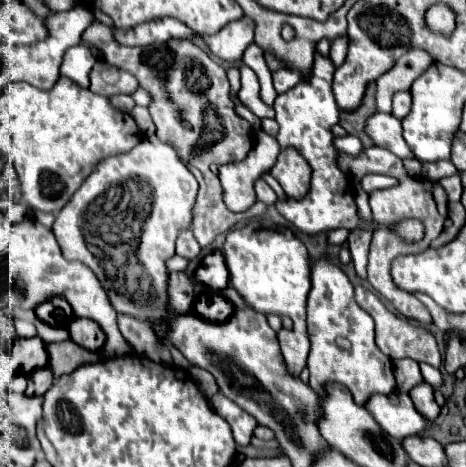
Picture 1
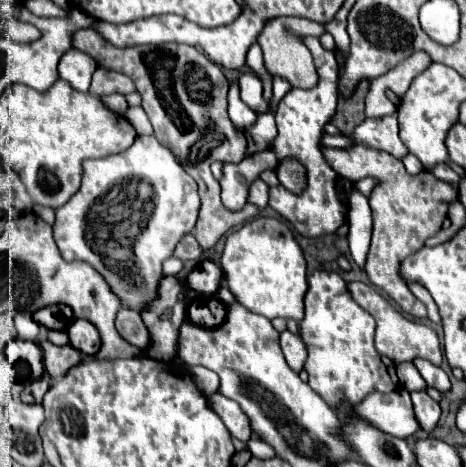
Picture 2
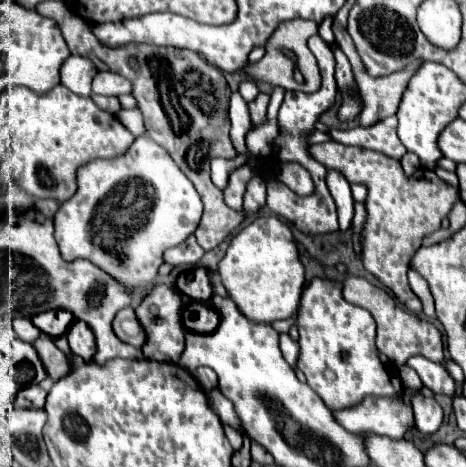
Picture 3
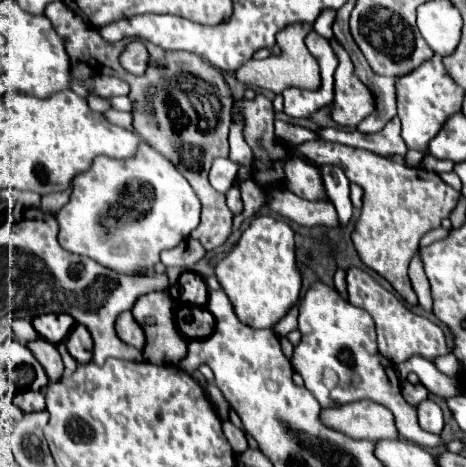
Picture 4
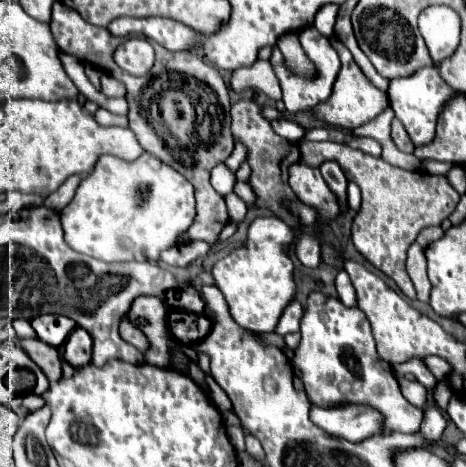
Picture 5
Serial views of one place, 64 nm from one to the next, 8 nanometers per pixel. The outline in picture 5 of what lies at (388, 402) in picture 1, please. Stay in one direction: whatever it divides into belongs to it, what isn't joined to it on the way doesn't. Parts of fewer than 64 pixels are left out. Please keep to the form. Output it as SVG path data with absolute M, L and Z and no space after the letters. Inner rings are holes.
M312 402L310 420L328 434L350 442L360 442L376 432L384 432L380 428L380 416L368 406L338 406L326 410Z

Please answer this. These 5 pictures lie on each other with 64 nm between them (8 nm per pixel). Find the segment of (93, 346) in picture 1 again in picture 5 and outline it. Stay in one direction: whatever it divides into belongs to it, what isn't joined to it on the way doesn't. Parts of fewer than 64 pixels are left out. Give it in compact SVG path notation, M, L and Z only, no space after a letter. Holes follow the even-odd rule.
M74 328L64 342L64 360L72 368L82 368L92 360L92 338L84 328Z

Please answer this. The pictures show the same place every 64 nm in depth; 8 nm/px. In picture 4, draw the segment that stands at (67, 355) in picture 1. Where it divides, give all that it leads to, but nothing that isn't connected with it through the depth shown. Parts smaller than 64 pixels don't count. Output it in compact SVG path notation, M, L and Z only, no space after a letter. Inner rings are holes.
M42 338L32 340L32 342L28 342L26 346L28 346L30 352L34 354L34 358L42 364L42 368L46 370L50 382L60 380L62 370L64 370L64 364L62 364L62 358L60 358L56 346L54 346L54 344L48 344L48 342L42 340Z

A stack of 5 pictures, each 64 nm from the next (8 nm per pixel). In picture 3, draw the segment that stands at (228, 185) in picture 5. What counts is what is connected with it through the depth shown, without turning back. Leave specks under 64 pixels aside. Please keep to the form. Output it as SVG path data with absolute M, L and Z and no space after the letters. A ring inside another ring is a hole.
M245 156L232 158L232 160L226 160L226 158L216 158L216 160L211 160L211 179L212 182L214 182L214 186L220 188L220 190L224 190L224 188L228 186L228 176L230 176L230 172L236 170L236 168L240 168L245 162Z

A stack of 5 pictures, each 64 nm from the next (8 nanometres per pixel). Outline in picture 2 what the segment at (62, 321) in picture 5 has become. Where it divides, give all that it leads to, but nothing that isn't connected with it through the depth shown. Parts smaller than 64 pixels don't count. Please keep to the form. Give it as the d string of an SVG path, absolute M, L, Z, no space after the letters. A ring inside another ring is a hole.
M52 306L52 308L42 308L40 312L34 314L34 320L48 328L48 330L66 330L66 324L72 322L72 310L68 306Z

